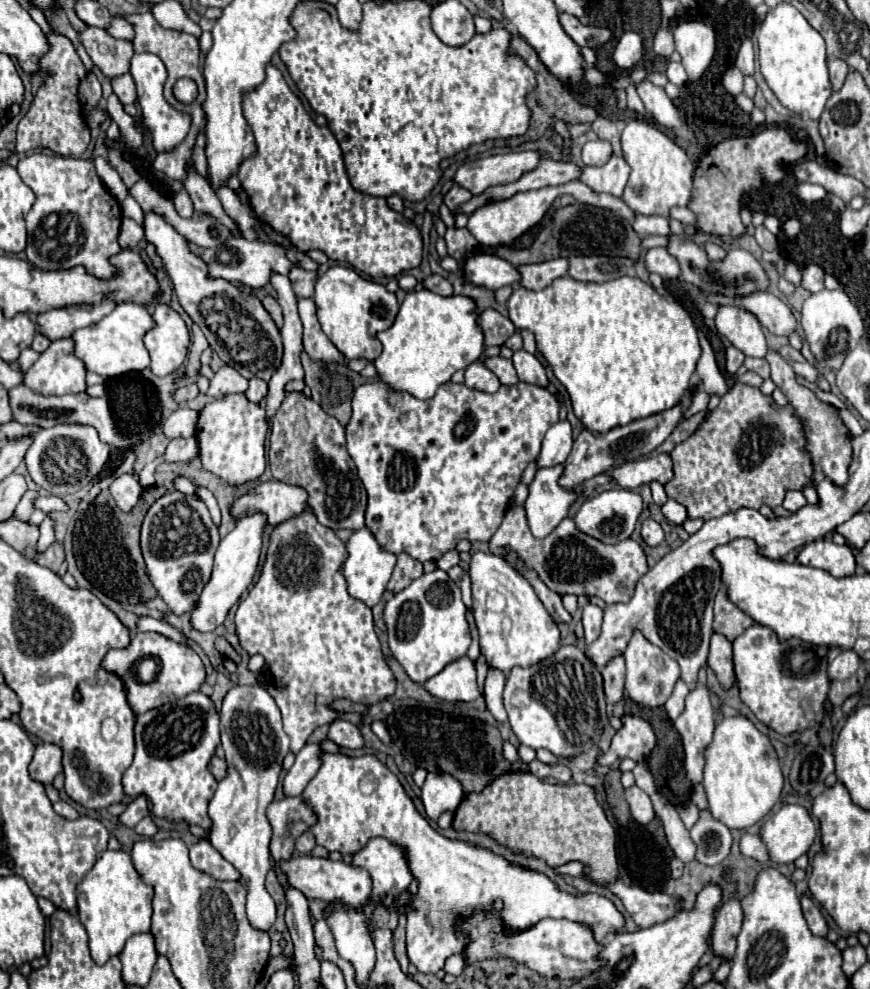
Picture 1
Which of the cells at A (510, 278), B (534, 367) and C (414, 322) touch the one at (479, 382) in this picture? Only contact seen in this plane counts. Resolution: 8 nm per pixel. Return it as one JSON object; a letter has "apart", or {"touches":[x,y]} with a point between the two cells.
{"A":"apart","B":"apart","C":{"touches":[471,363]}}

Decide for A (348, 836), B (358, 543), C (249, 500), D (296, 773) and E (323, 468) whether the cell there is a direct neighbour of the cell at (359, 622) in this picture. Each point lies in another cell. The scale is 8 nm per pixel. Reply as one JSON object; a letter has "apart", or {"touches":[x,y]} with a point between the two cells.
{"A":"apart","B":{"touches":[346,581]},"C":{"touches":[294,516]},"D":{"touches":[301,748]},"E":{"touches":[321,523]}}

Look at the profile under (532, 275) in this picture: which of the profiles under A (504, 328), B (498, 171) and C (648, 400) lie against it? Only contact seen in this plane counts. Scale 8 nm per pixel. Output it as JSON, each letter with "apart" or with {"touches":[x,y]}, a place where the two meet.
{"A":"apart","B":"apart","C":{"touches":[544,287]}}

